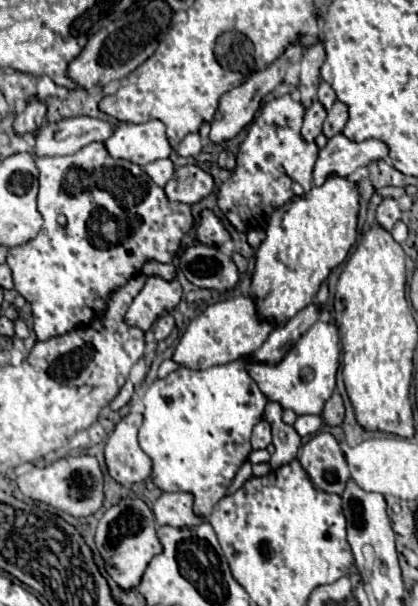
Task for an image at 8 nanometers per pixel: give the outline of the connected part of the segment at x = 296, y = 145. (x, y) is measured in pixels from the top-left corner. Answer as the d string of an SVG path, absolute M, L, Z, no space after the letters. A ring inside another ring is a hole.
M284 94L266 102L248 126L248 136L236 156L236 168L218 190L218 206L238 232L266 228L276 208L282 208L286 202L306 194L312 188L312 170L318 158L318 146L302 138L302 118L302 102L292 100L290 94Z

